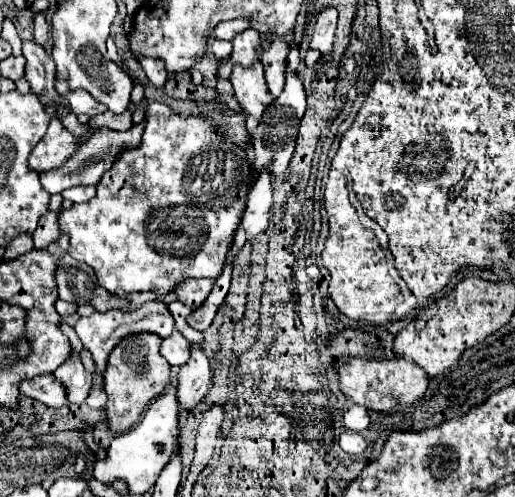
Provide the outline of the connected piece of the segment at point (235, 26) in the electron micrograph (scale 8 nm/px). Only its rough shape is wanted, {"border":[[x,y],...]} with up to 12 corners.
{"border":[[249,18],[217,24],[213,34],[233,40],[239,32],[251,28]]}

